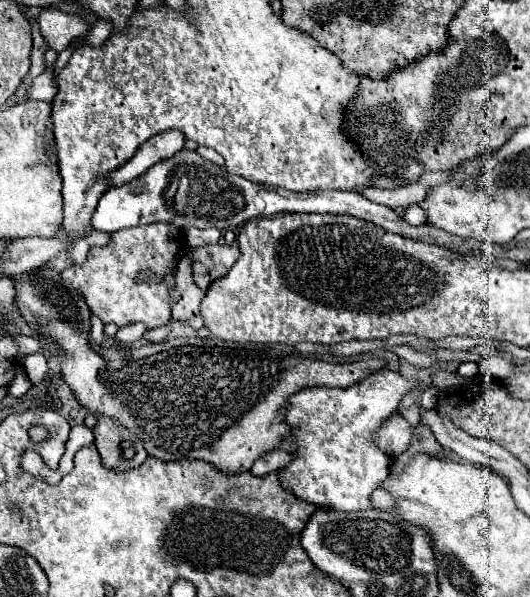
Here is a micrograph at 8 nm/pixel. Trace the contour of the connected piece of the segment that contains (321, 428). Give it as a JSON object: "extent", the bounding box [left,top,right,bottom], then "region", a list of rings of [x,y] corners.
{"extent":[280,369,424,511],"region":[[[382,369],[346,387],[308,387],[288,399],[288,425],[298,443],[296,459],[280,469],[280,479],[296,497],[318,507],[340,511],[372,509],[370,495],[386,479],[390,457],[372,441],[374,431],[398,409],[406,391],[422,391],[424,385],[414,377]]]}

